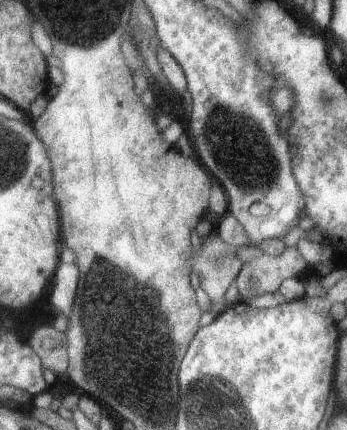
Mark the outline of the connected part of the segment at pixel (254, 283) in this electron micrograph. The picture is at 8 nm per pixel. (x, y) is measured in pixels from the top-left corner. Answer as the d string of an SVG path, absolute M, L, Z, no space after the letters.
M288 246L280 256L256 256L250 262L246 262L236 276L239 294L253 297L269 292L275 293L286 278L296 278L297 273L307 266L304 256L296 247Z

